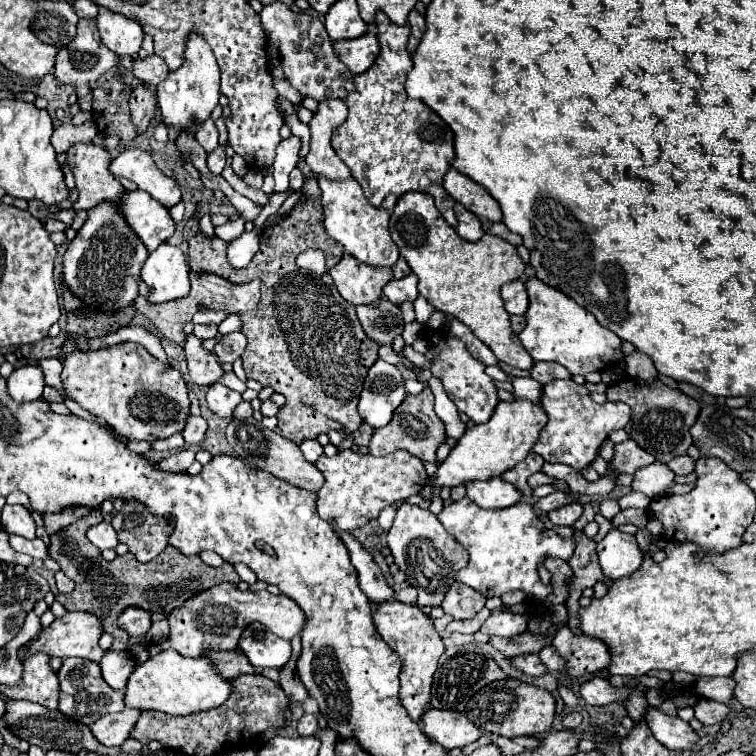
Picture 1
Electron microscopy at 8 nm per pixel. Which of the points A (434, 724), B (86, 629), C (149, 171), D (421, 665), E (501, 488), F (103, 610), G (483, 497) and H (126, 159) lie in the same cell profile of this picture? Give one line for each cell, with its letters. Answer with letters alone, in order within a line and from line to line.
A
B
C H
D
E G
F

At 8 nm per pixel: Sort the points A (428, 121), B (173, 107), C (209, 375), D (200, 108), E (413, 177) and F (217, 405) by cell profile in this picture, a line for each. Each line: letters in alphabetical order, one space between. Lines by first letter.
A E
B D
C
F

